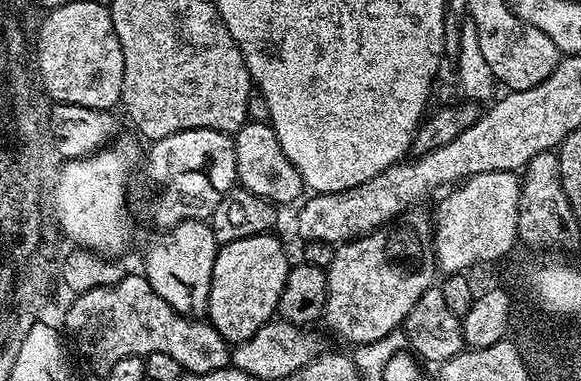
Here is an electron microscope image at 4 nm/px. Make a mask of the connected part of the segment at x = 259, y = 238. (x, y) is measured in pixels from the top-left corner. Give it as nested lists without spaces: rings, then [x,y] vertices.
[[[266,233],[243,237],[243,241],[218,246],[215,269],[211,273],[207,321],[230,345],[247,341],[264,323],[274,318],[291,266],[284,245],[275,236]]]

